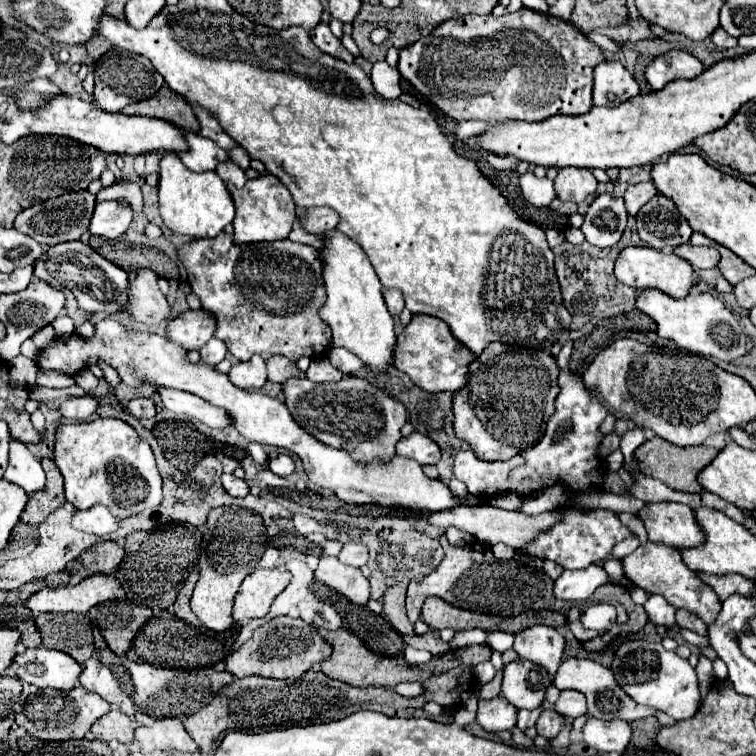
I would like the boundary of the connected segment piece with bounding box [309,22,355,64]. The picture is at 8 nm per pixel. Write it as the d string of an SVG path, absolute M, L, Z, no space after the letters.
M319 22L309 34L311 34L311 40L315 42L315 46L317 46L321 52L325 52L325 54L329 54L329 56L333 56L333 58L339 58L339 60L343 60L343 62L347 62L347 64L353 64L353 62L355 62L355 56L353 56L349 50L343 48L343 44L339 42L339 38L335 38L335 36L331 34L327 22Z

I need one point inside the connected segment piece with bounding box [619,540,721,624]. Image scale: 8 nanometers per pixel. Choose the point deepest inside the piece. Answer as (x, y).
(658, 569)

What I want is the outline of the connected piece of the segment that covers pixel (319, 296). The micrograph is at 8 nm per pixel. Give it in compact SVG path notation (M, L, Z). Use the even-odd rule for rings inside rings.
M221 232L213 240L193 240L183 244L179 248L179 260L187 270L191 290L201 300L201 310L211 312L217 320L215 338L223 340L237 360L245 362L253 354L269 360L273 354L283 354L295 362L301 356L317 358L327 352L331 328L317 314L325 302L325 290L321 284L321 258L315 248L289 240L239 246L233 242L233 236Z

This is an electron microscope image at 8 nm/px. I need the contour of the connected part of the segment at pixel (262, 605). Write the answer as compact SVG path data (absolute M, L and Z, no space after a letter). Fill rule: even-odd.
M255 570L249 574L233 604L232 616L235 622L243 622L247 618L263 618L269 609L273 600L287 588L291 582L291 572L285 570Z

